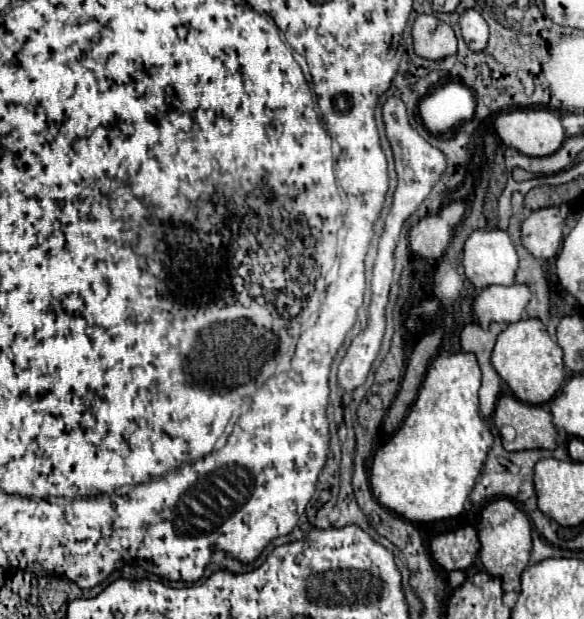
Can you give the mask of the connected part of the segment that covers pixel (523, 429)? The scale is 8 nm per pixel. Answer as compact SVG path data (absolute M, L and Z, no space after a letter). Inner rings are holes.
M503 395L497 401L493 425L497 429L501 429L503 425L511 425L517 433L511 443L503 443L505 451L555 449L557 433L551 423L551 413L539 405L527 405L517 401L513 395Z

